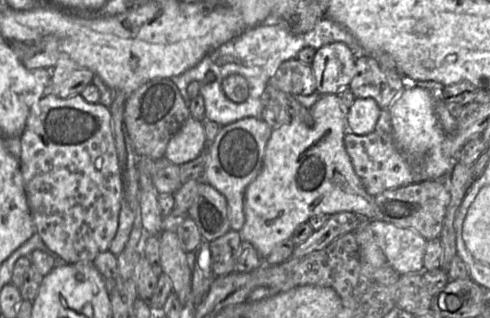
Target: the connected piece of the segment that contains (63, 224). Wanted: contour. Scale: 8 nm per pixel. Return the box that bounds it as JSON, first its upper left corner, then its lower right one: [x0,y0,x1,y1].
[20,91,123,264]

